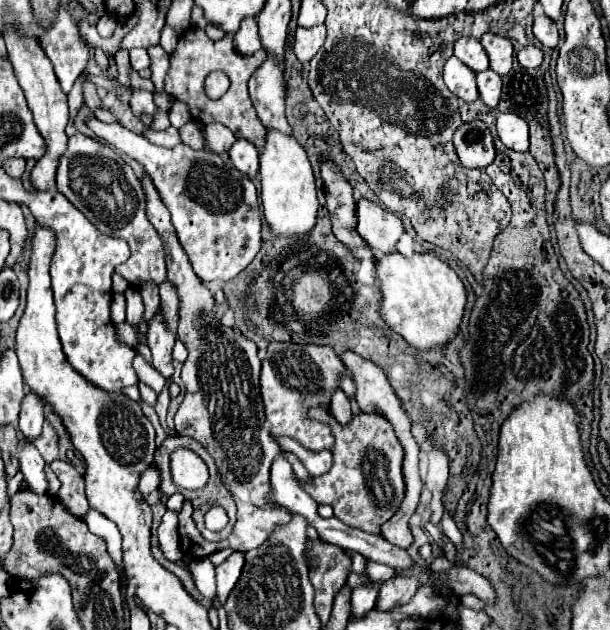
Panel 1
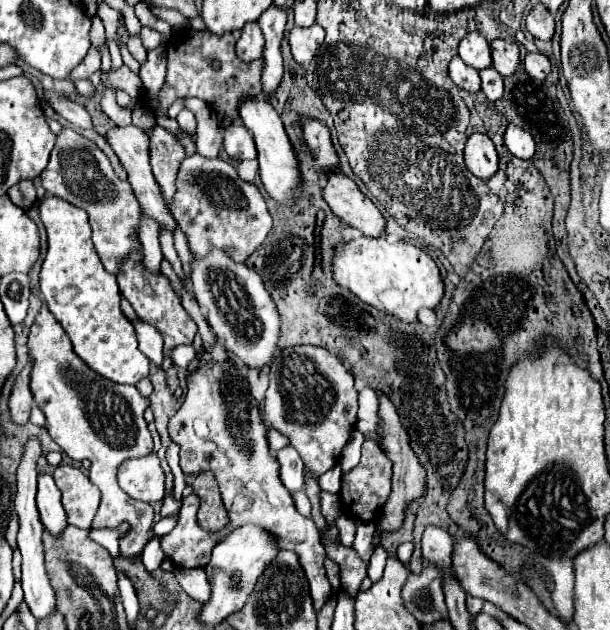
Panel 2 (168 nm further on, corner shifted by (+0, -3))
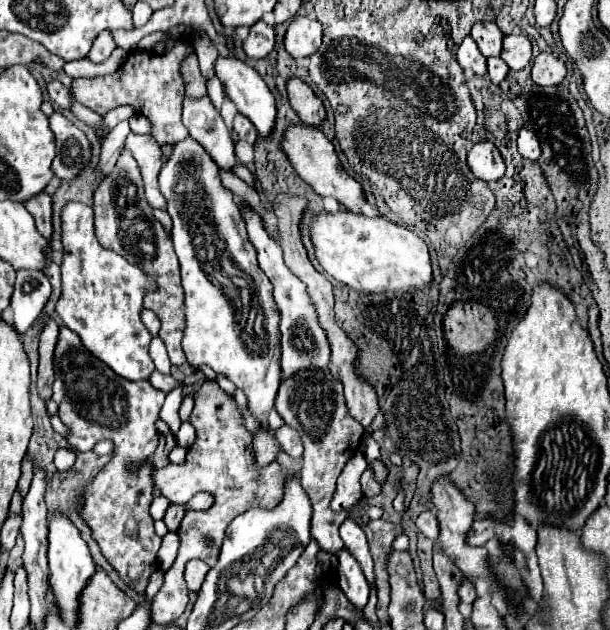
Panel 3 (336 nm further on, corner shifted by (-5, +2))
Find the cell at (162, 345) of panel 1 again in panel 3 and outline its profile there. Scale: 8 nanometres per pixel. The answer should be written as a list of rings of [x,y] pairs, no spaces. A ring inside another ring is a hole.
[[[123,148],[115,168],[105,174],[99,188],[95,190],[93,198],[93,210],[95,210],[95,236],[103,248],[109,248],[129,262],[135,262],[139,268],[143,268],[147,274],[151,274],[159,290],[145,296],[145,308],[153,310],[161,318],[161,340],[167,346],[171,364],[181,366],[185,364],[185,352],[181,348],[181,338],[185,330],[185,306],[183,298],[185,292],[181,290],[181,274],[179,274],[179,262],[173,252],[173,242],[163,228],[163,224],[153,216],[153,208],[149,206],[143,190],[143,178],[139,172],[139,166],[133,158],[133,154]]]

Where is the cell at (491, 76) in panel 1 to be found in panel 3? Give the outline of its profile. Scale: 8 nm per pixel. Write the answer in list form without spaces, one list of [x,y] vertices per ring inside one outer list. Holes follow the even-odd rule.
[[[487,58],[487,74],[495,84],[501,84],[505,74],[509,72],[507,64],[501,58]]]

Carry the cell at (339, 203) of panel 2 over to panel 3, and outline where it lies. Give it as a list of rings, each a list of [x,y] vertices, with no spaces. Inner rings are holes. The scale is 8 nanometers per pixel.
[[[291,124],[291,126],[287,126],[287,130],[283,134],[283,140],[281,140],[281,150],[285,150],[285,156],[289,158],[293,170],[317,194],[321,194],[321,196],[323,194],[333,196],[347,210],[353,210],[353,206],[365,204],[365,196],[363,196],[361,184],[343,170],[341,162],[337,160],[337,154],[335,154],[333,144],[325,138],[325,134],[321,132],[321,128],[313,128],[313,126],[305,126],[305,124]]]

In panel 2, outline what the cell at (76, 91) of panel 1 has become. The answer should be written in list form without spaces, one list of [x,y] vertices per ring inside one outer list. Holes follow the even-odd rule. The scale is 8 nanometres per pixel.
[[[92,47],[90,53],[86,55],[86,59],[70,73],[70,78],[73,82],[77,80],[76,78],[88,79],[98,69],[100,69],[100,53],[98,53],[98,49]]]

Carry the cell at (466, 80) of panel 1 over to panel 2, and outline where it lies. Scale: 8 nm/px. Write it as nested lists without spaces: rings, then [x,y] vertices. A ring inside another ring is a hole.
[[[454,57],[450,61],[450,79],[464,91],[468,93],[476,93],[480,91],[480,77],[478,77],[478,71],[468,67],[462,59]]]

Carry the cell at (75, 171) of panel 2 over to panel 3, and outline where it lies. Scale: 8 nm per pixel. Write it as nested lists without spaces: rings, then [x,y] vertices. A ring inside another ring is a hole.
[[[53,112],[49,116],[49,126],[57,140],[57,156],[53,160],[53,172],[61,180],[73,180],[83,162],[91,160],[91,144],[85,134],[73,126],[61,112]]]

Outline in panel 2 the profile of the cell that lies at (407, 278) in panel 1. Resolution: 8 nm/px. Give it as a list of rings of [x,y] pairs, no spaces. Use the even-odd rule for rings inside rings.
[[[358,237],[336,249],[334,257],[334,279],[340,287],[350,289],[364,303],[378,311],[384,311],[404,323],[418,321],[418,309],[438,309],[444,297],[444,281],[434,259],[406,243],[388,243],[386,239]]]

